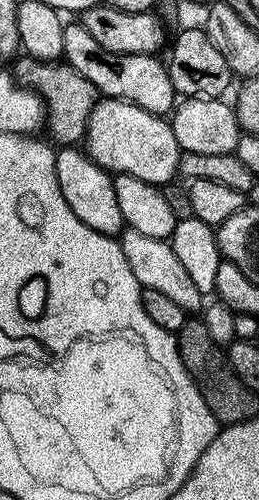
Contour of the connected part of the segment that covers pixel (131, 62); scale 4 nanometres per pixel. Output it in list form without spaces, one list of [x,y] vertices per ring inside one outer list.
[[[81,23],[66,25],[64,31],[64,51],[62,52],[67,65],[76,67],[92,87],[96,87],[103,98],[115,101],[127,101],[149,113],[166,115],[176,104],[176,94],[172,87],[172,79],[166,70],[166,61],[157,56],[116,55],[112,51],[104,51],[88,31],[84,31]]]

